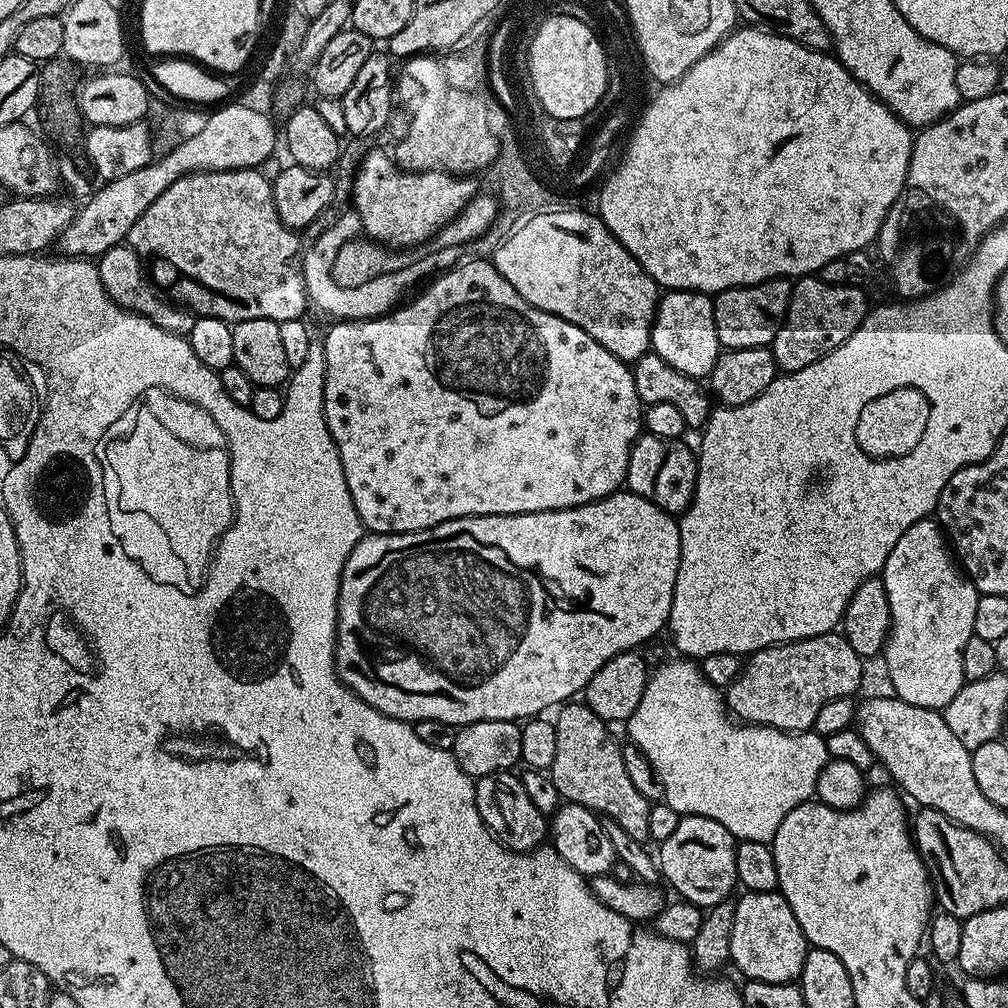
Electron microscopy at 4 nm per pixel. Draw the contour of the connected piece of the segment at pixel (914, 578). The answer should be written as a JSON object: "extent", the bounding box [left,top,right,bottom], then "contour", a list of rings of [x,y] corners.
{"extent":[882,518,981,710],"contour":[[[932,518],[914,522],[914,526],[910,526],[910,530],[906,530],[906,534],[902,534],[902,538],[898,538],[898,542],[894,542],[894,550],[890,550],[890,558],[886,558],[884,563],[882,579],[886,586],[886,598],[890,602],[890,618],[892,619],[892,628],[888,631],[888,641],[884,643],[882,653],[884,668],[888,671],[889,682],[892,683],[891,691],[900,699],[905,700],[907,704],[943,710],[954,698],[954,694],[958,694],[958,690],[966,683],[962,670],[962,650],[966,650],[966,642],[970,642],[970,638],[974,635],[974,614],[978,610],[981,593],[977,592],[976,587],[972,585],[971,580],[968,579],[959,563],[954,559],[949,545],[946,543],[944,529]]]}

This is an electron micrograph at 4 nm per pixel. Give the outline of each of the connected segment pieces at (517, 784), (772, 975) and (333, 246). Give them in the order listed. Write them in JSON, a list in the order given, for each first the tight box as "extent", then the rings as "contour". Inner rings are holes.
[{"extent":[475,771,550,852],"contour":[[[511,771],[486,774],[475,781],[475,786],[478,814],[482,818],[482,822],[492,831],[492,835],[504,847],[510,849],[511,852],[531,852],[532,849],[541,847],[545,843],[550,832],[549,821],[538,810],[538,806],[534,806],[534,802],[530,802],[530,794],[526,794],[526,786],[522,786],[519,775],[513,774]]]},{"extent":[729,891,810,984],"contour":[[[745,891],[743,895],[736,900],[734,910],[729,950],[731,963],[736,963],[737,970],[748,980],[782,984],[799,981],[810,945],[802,934],[802,926],[798,926],[798,918],[794,918],[794,910],[790,910],[790,902],[786,902],[779,891]]]},{"extent":[301,226,458,320],"contour":[[[337,226],[326,230],[325,234],[309,243],[310,247],[305,249],[301,259],[301,272],[304,276],[304,284],[307,287],[309,301],[316,305],[326,314],[332,316],[331,319],[346,320],[368,320],[376,319],[379,316],[387,315],[397,307],[410,293],[408,293],[418,282],[424,278],[429,279],[437,272],[445,271],[453,267],[458,261],[458,248],[446,247],[432,250],[432,253],[424,255],[422,258],[413,259],[410,264],[400,270],[388,272],[375,280],[355,288],[342,288],[333,281],[331,274],[332,265],[342,246],[350,239],[350,233],[344,226]]]}]

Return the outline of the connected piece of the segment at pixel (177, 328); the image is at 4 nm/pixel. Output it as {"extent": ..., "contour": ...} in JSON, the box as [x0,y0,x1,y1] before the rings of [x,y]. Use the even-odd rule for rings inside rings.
{"extent":[95,243,196,338],"contour":[[[127,243],[116,244],[110,250],[106,250],[95,261],[95,265],[102,278],[102,286],[114,304],[142,318],[150,318],[154,326],[162,326],[162,330],[170,330],[170,334],[178,334],[186,338],[190,330],[194,330],[196,316],[187,308],[173,302],[152,283],[146,271],[145,261],[133,248],[128,247]]]}

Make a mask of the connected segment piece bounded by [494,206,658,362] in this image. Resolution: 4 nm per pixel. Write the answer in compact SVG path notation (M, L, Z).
M573 206L565 213L546 213L532 216L523 221L516 230L517 232L509 231L505 241L495 245L494 263L498 274L502 274L502 278L506 278L506 282L510 282L510 286L514 286L514 290L518 290L518 294L522 294L522 298L526 298L526 302L530 302L530 306L534 306L538 310L546 310L582 330L586 330L586 334L590 334L590 338L597 340L602 347L610 350L610 354L614 354L618 359L625 362L634 362L650 351L652 347L652 319L656 316L658 303L658 286L650 278L650 274L646 274L646 270L642 270L640 263L621 246L618 238L614 238L614 234L602 223L599 215L592 213L591 216L588 212L579 212L579 207Z

